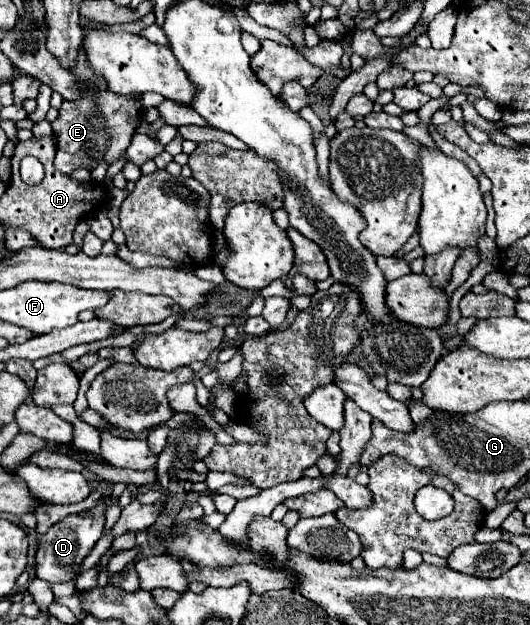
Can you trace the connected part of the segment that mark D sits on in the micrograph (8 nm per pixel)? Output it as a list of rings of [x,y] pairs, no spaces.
[[[99,499],[95,507],[67,515],[65,519],[57,521],[41,539],[39,549],[37,549],[37,577],[49,581],[49,583],[59,583],[59,581],[69,581],[77,577],[79,565],[85,559],[85,555],[91,551],[91,547],[101,539],[103,529],[105,529],[105,499]]]

